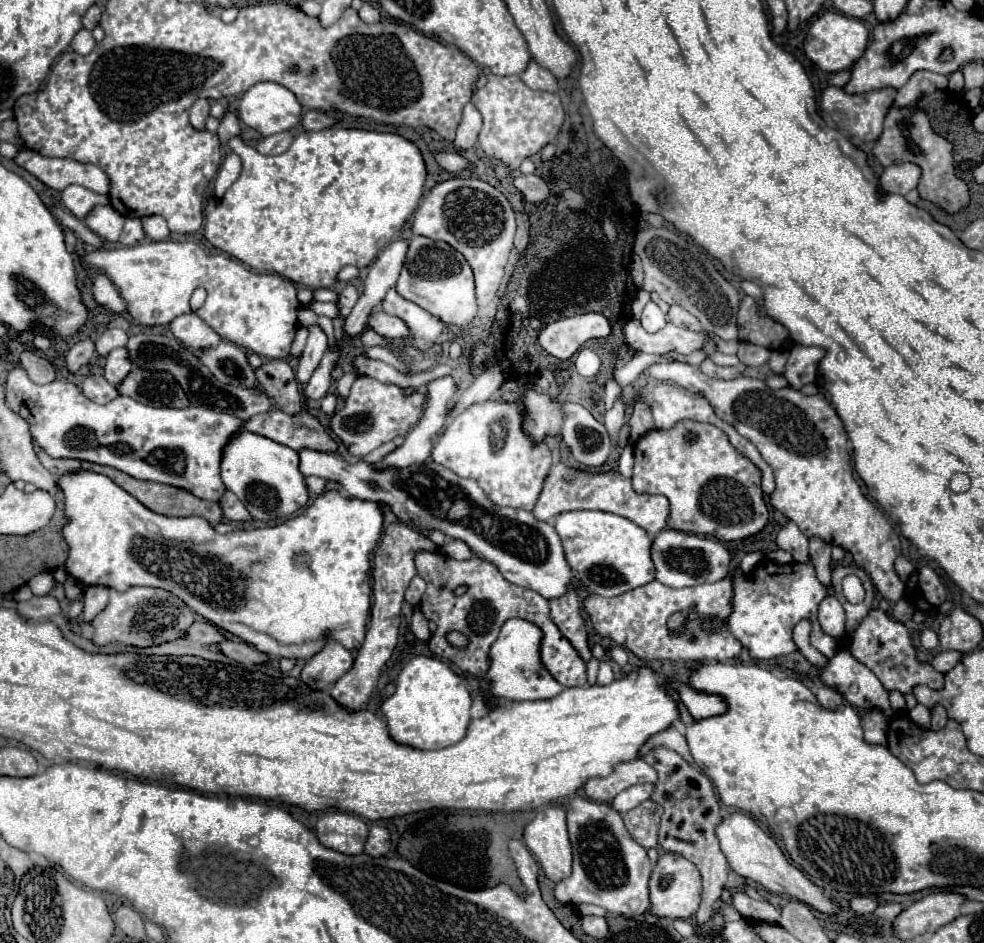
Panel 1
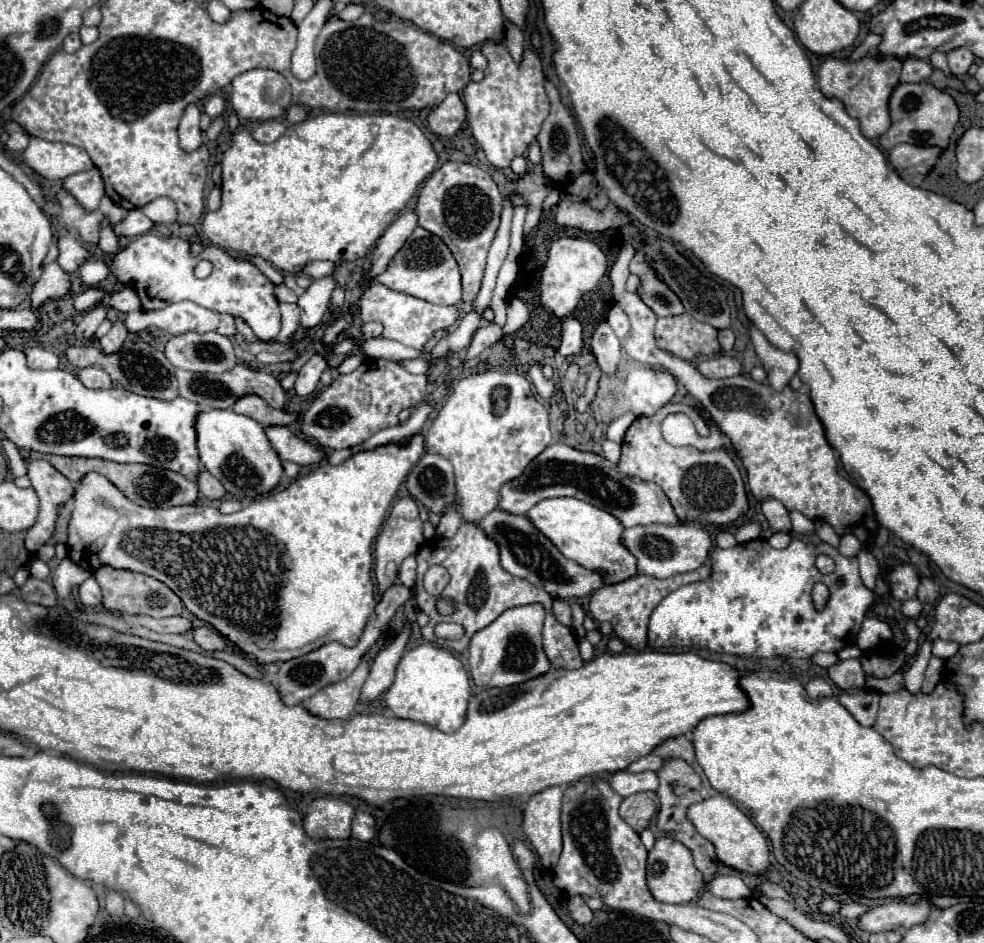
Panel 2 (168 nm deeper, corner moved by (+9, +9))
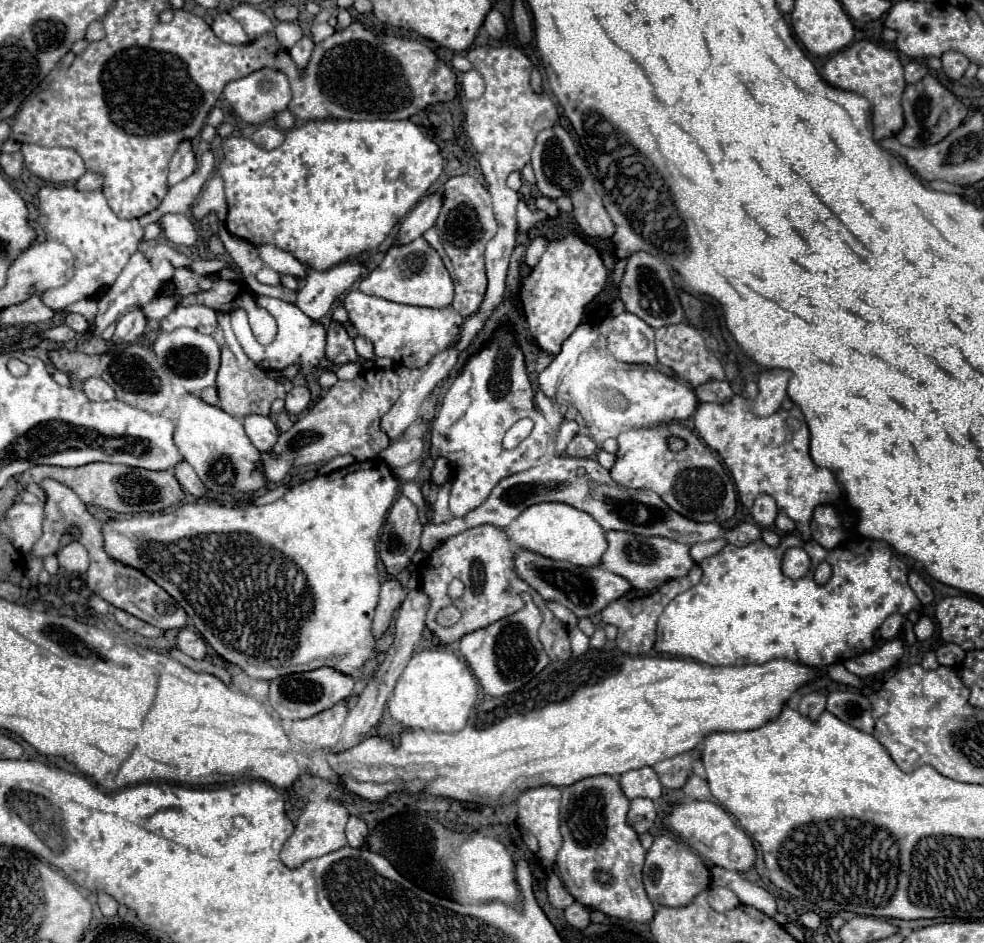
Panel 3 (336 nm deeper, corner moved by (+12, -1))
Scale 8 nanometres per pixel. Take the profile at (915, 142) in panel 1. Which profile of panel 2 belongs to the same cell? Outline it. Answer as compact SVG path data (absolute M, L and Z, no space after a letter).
M899 84L889 98L889 116L891 128L879 136L879 146L883 150L891 150L901 142L915 146L937 146L945 150L959 120L959 108L949 94L937 90L931 84Z

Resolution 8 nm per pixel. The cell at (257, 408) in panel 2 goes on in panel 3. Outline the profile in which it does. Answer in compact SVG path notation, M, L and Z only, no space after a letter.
M228 348L222 350L220 370L218 370L218 378L216 378L216 390L218 390L218 400L220 400L218 406L222 410L226 410L228 414L232 414L232 416L246 416L246 414L268 416L270 414L268 398L284 398L292 388L294 386L290 382L280 384L278 380L272 380L272 378L264 378L264 380L254 378L250 372L244 372L238 368L238 364Z

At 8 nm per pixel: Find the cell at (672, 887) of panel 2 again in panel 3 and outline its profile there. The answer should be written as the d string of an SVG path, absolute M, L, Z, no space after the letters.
M662 834L654 838L644 864L644 888L654 906L686 906L694 896L710 886L710 870L706 862L686 844Z

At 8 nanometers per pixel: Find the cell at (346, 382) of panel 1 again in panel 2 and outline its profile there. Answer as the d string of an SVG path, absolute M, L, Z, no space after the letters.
M351 354L351 356L347 356L347 358L337 366L337 372L339 372L339 374L349 374L349 372L353 372L363 360L365 360L363 354Z

